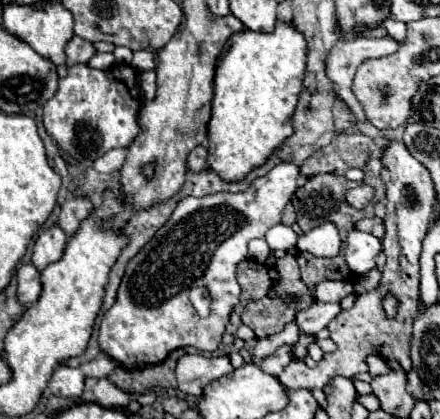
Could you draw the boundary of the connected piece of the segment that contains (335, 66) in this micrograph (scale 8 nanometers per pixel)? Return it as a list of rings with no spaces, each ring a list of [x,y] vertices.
[[[348,36],[338,38],[332,50],[326,54],[326,76],[336,84],[338,94],[344,102],[354,110],[358,122],[364,122],[364,114],[360,106],[356,106],[356,98],[350,92],[356,68],[368,58],[380,58],[384,54],[392,54],[398,48],[392,38],[364,38],[364,36]]]

